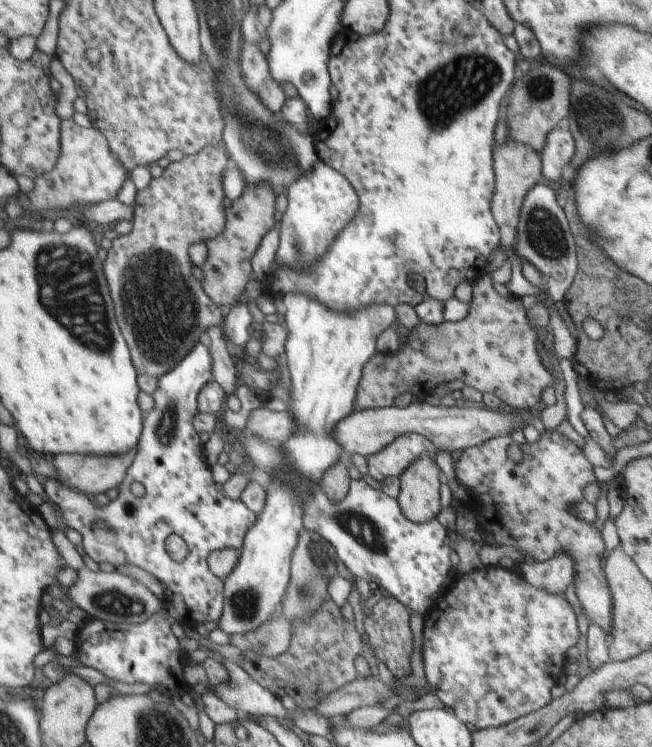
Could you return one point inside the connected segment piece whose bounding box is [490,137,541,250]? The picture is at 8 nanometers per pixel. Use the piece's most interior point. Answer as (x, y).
(516, 167)

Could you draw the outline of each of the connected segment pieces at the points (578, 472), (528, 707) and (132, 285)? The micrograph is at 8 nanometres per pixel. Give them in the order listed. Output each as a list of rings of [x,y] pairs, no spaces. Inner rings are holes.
[[[554,429],[545,430],[539,434],[539,440],[531,444],[531,450],[529,450],[527,442],[520,445],[522,458],[517,466],[517,478],[515,478],[515,464],[505,454],[509,442],[511,442],[511,438],[507,435],[507,438],[490,438],[483,444],[463,450],[459,461],[453,463],[456,482],[460,486],[469,488],[475,496],[479,496],[481,506],[485,510],[487,510],[487,506],[491,506],[491,510],[493,510],[491,516],[495,518],[498,526],[482,524],[482,529],[491,532],[488,534],[493,538],[495,545],[512,546],[515,550],[519,550],[523,554],[522,562],[545,562],[557,554],[567,554],[573,560],[575,575],[570,592],[577,596],[581,612],[587,622],[593,626],[599,626],[609,636],[613,632],[612,595],[605,586],[601,570],[597,568],[597,564],[601,562],[601,554],[603,554],[603,542],[601,542],[597,528],[592,523],[577,518],[572,512],[573,506],[583,500],[583,496],[581,496],[583,486],[596,481],[593,478],[592,464],[583,458],[582,450],[579,450],[573,441],[567,440],[563,434],[557,434]],[[529,456],[531,456],[531,490],[529,490]]]
[[[498,565],[495,566],[481,566],[471,574],[460,576],[454,584],[439,598],[436,599],[435,606],[431,607],[423,614],[422,619],[422,646],[421,646],[421,660],[423,665],[423,672],[425,682],[430,691],[443,702],[444,706],[452,708],[465,724],[472,724],[475,729],[493,728],[511,722],[513,719],[520,718],[520,716],[532,713],[533,710],[544,707],[549,702],[549,690],[555,684],[553,676],[549,674],[549,666],[553,668],[563,668],[565,662],[565,650],[571,648],[573,644],[577,644],[579,632],[577,632],[577,618],[575,612],[571,610],[569,602],[561,596],[555,594],[547,594],[541,588],[533,588],[532,584],[524,579],[519,571],[505,570]]]
[[[224,145],[220,146],[208,146],[204,148],[199,154],[185,155],[182,160],[173,161],[173,164],[169,168],[164,169],[163,174],[160,177],[154,178],[153,182],[144,190],[138,192],[136,195],[136,205],[130,212],[132,218],[133,230],[129,234],[119,237],[112,242],[112,246],[108,251],[105,261],[105,274],[107,280],[109,280],[110,292],[113,292],[113,300],[115,300],[115,308],[117,308],[117,320],[121,320],[121,330],[125,334],[125,340],[129,340],[129,348],[133,348],[133,360],[137,360],[137,372],[139,374],[147,374],[159,378],[168,372],[171,372],[173,368],[177,368],[179,363],[197,346],[197,342],[202,342],[206,339],[206,333],[211,326],[222,327],[223,312],[221,308],[213,302],[210,296],[207,296],[207,292],[203,288],[202,281],[197,280],[193,276],[193,260],[191,260],[191,254],[189,254],[189,248],[197,242],[206,243],[208,240],[217,238],[220,234],[223,234],[226,230],[227,217],[225,208],[225,190],[223,190],[223,176],[227,172],[227,168],[231,167],[231,158],[228,156],[228,151]]]

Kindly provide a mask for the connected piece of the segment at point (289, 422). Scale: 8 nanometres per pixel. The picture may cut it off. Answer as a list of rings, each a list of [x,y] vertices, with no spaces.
[[[260,406],[250,412],[246,430],[253,436],[265,438],[267,442],[277,446],[277,444],[287,442],[297,432],[297,424],[291,414],[291,408],[274,412]]]

